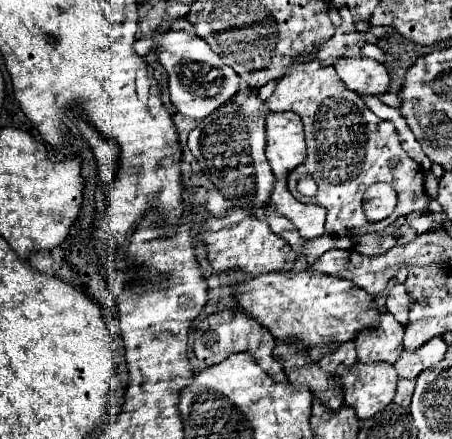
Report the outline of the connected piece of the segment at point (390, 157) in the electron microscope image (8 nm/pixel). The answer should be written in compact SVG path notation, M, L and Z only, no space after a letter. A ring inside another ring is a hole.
M318 59L310 63L294 63L292 73L286 75L286 79L278 81L266 105L270 109L294 111L302 117L308 157L306 163L298 167L298 171L292 171L288 189L298 201L322 205L324 209L328 209L326 231L330 235L348 237L352 229L356 229L354 233L382 231L398 217L406 217L408 213L430 213L428 195L424 189L426 173L422 165L410 159L400 147L394 125L376 117L358 93L348 91L332 67L322 67ZM304 175L310 175L318 185L318 193L314 197L304 197L296 189L298 179ZM378 181L394 187L394 191L398 193L398 205L388 219L380 223L368 223L362 209L362 195L372 183Z

